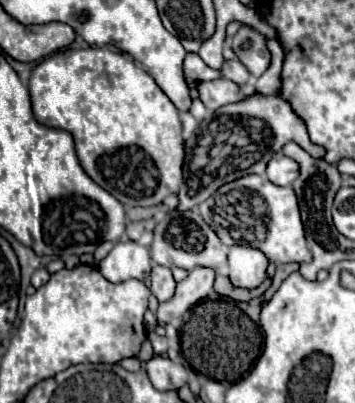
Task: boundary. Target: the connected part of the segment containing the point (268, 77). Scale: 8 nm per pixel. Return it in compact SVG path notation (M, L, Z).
M266 38L266 46L272 54L272 60L268 70L266 70L256 82L256 92L262 92L262 94L278 94L280 90L280 70L282 70L282 46L278 40L272 40L272 38Z

